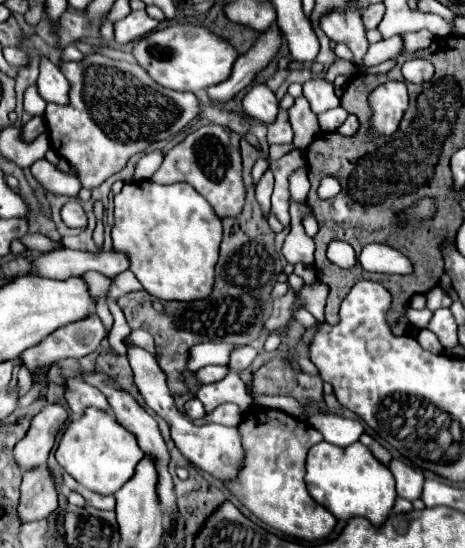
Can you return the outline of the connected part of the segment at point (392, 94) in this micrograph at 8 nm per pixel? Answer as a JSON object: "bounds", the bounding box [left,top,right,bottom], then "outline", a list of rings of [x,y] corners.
{"bounds":[370,82,408,134],"outline":[[[386,82],[378,86],[370,94],[370,108],[372,108],[372,130],[376,134],[392,134],[408,108],[406,84]]]}

